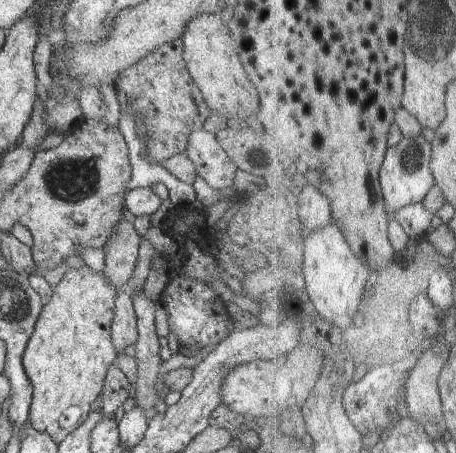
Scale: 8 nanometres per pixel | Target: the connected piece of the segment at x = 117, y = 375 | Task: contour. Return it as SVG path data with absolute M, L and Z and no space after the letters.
M114 362L108 369L100 394L90 404L89 411L99 411L106 417L112 417L114 411L127 399L129 391L130 383L126 375Z

